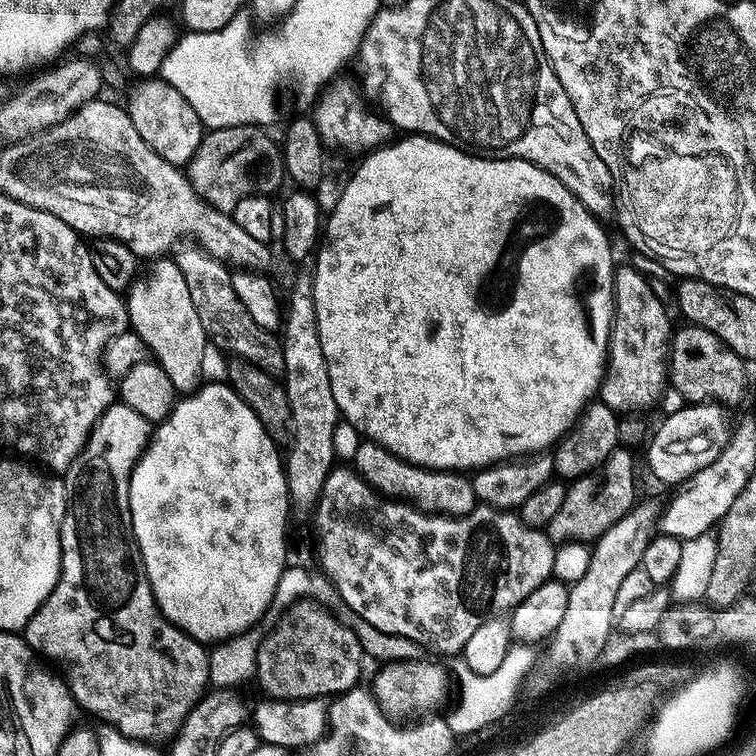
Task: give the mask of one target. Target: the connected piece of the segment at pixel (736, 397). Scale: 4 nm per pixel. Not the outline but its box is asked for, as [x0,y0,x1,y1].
[668,324,748,406]

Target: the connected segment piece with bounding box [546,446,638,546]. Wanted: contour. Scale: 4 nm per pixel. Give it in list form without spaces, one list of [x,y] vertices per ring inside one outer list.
[[[618,446],[599,468],[568,484],[566,498],[558,509],[558,514],[550,518],[546,529],[553,545],[561,546],[576,541],[595,542],[635,507],[638,495],[636,496],[636,464],[632,461],[632,456],[629,449]]]

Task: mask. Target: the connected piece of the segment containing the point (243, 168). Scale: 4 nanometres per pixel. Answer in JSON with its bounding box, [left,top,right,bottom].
[186,124,286,214]

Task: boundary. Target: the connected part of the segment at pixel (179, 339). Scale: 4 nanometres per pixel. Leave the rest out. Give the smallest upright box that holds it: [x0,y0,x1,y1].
[126,258,210,394]

